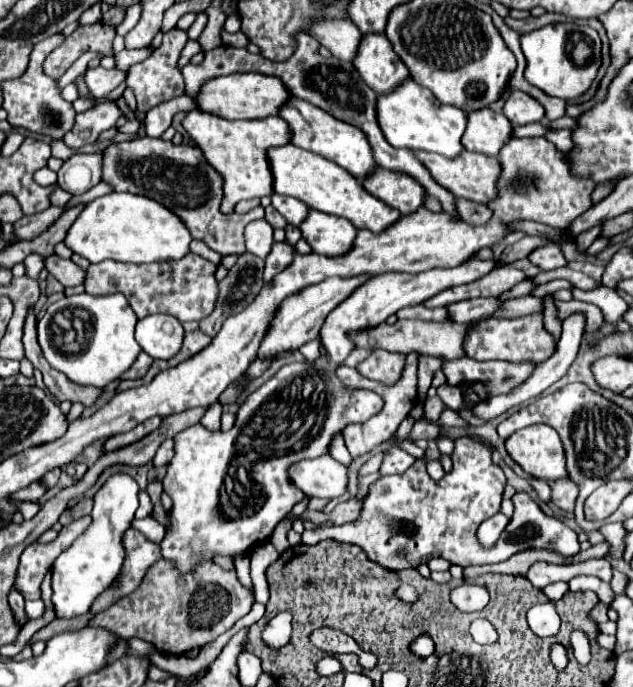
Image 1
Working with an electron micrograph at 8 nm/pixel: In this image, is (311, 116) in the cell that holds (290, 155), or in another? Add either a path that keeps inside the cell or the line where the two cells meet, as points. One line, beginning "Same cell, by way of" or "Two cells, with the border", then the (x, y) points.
Two cells, with the border (291, 143), (299, 148), (303, 148), (303, 150), (319, 154), (319, 156), (335, 162), (337, 166), (341, 166), (345, 170)

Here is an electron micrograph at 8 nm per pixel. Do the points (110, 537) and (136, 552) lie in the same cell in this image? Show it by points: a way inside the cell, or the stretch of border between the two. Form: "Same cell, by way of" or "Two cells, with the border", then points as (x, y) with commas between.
Two cells, with the border (90, 612), (95, 600), (105, 590), (112, 587), (118, 579), (124, 559), (126, 558), (123, 536), (132, 527)

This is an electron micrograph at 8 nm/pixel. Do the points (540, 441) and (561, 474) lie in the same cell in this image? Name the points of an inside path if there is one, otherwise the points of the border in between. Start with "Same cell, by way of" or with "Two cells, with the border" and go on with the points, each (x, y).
Same cell, by way of (544, 458)

